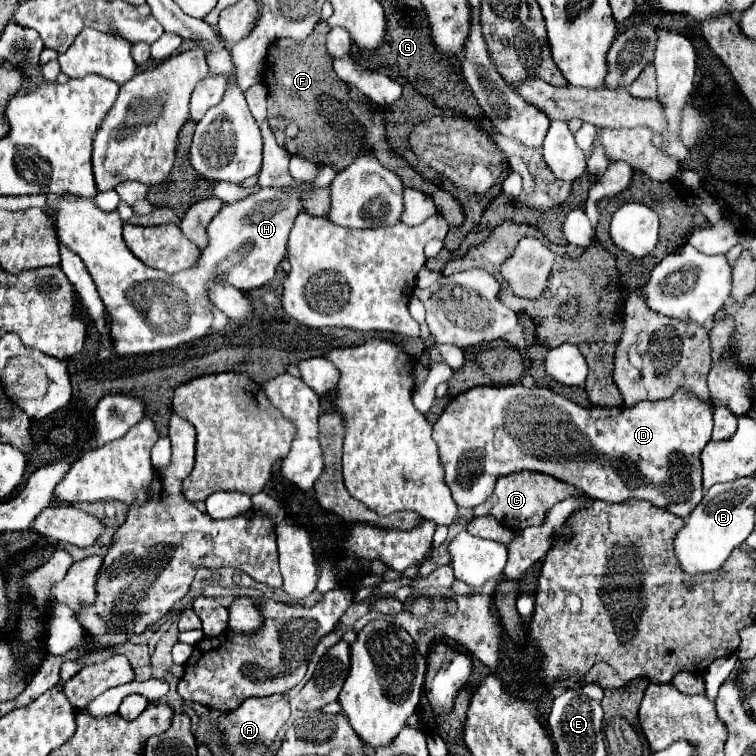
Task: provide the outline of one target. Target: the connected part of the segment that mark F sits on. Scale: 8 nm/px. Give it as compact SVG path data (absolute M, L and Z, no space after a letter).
M318 22L316 30L302 42L282 38L276 40L270 48L268 60L266 60L266 70L264 70L264 80L268 86L268 112L270 116L280 114L282 122L296 122L298 124L298 136L288 138L284 142L284 148L290 154L302 156L304 160L316 162L316 164L328 164L328 166L338 166L336 172L342 172L348 168L362 148L366 148L376 156L376 160L392 170L394 174L400 176L404 186L422 190L430 194L436 200L438 212L446 218L448 226L460 226L464 222L464 210L458 200L452 198L446 190L438 188L436 184L424 180L396 150L392 150L388 138L386 138L386 128L384 128L384 112L376 112L372 106L366 106L358 100L354 100L348 92L346 82L342 82L334 70L332 70L332 58L326 52L326 34L330 26L326 22Z

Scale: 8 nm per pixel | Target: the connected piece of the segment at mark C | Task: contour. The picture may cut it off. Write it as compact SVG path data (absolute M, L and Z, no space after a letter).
M516 472L516 474L508 474L508 476L500 476L500 480L496 480L494 492L488 496L488 500L480 506L474 508L474 516L492 516L496 518L502 526L510 528L512 532L522 532L528 526L540 526L548 514L548 510L556 504L562 502L564 498L572 496L572 492L576 492L576 488L572 488L570 484L564 484L552 476L540 474L540 472Z

